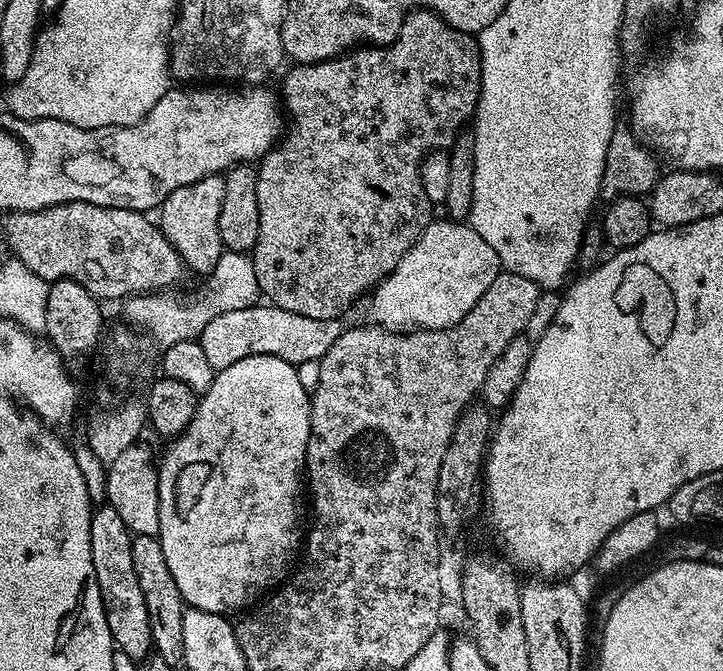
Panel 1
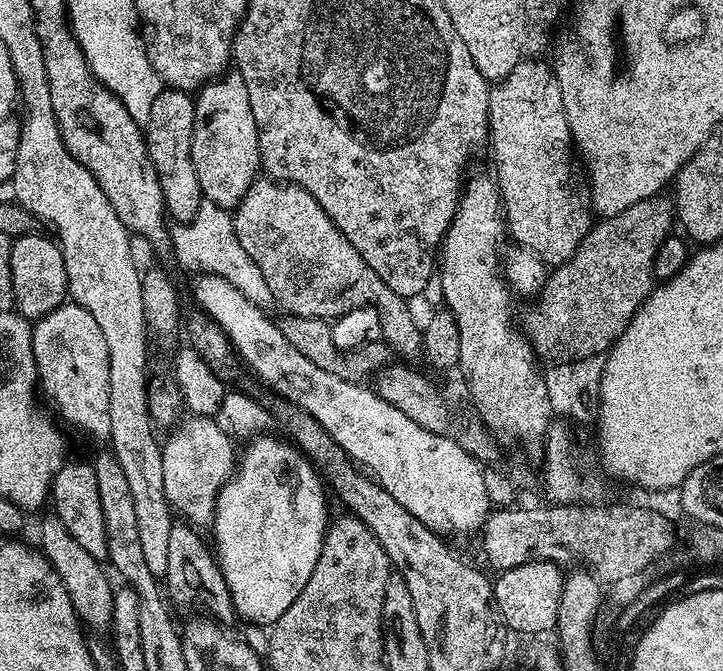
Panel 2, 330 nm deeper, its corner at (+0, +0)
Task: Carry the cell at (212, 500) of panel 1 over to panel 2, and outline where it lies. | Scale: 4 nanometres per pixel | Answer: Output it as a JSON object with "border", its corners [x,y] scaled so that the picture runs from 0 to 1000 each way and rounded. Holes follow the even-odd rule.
{"border":[[[361,647],[342,657],[339,674],[333,672],[329,680],[329,690],[320,709],[308,724],[304,726],[304,735],[299,744],[299,768],[293,772],[290,782],[292,791],[299,791],[299,811],[296,805],[296,823],[302,830],[302,839],[310,860],[313,861],[313,873],[321,887],[321,903],[326,909],[326,917],[335,925],[344,924],[349,930],[367,930],[375,933],[382,928],[385,921],[390,921],[390,915],[396,915],[396,909],[401,909],[401,897],[407,897],[407,891],[412,891],[412,885],[418,885],[418,873],[423,873],[423,867],[429,867],[429,855],[434,855],[434,844],[440,844],[440,826],[445,826],[445,814],[448,812],[448,794],[454,790],[456,779],[456,768],[454,769],[454,745],[448,741],[451,733],[451,721],[445,714],[438,694],[433,692],[419,674],[409,665],[405,665],[397,654],[380,656],[375,647]]]}

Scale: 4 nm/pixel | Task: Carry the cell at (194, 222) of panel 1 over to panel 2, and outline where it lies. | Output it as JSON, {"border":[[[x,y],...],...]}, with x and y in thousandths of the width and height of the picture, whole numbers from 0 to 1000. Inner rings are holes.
{"border":[[[228,130],[219,140],[219,146],[213,146],[207,176],[196,191],[199,210],[205,219],[205,234],[224,277],[224,295],[231,320],[245,335],[263,332],[274,317],[275,304],[284,298],[274,277],[268,235],[263,230],[263,212],[268,206],[270,162],[267,145],[261,139],[250,137],[246,131]]]}

